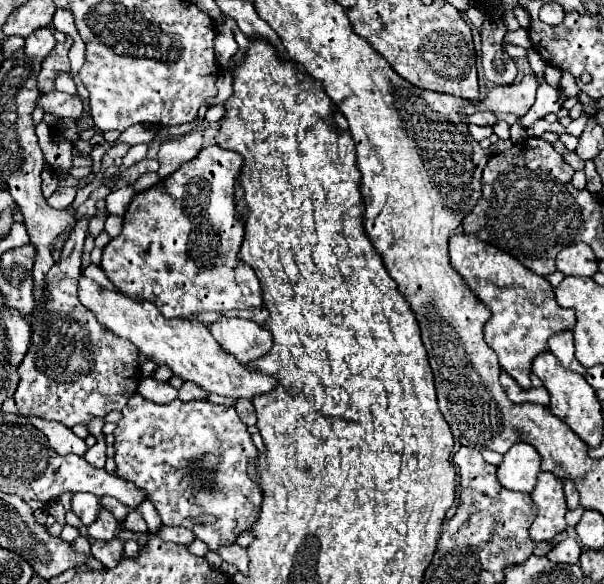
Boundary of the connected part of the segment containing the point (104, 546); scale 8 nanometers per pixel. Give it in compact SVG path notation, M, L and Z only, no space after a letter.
M119 538L113 542L91 542L91 554L105 568L115 568L123 560L123 542Z

